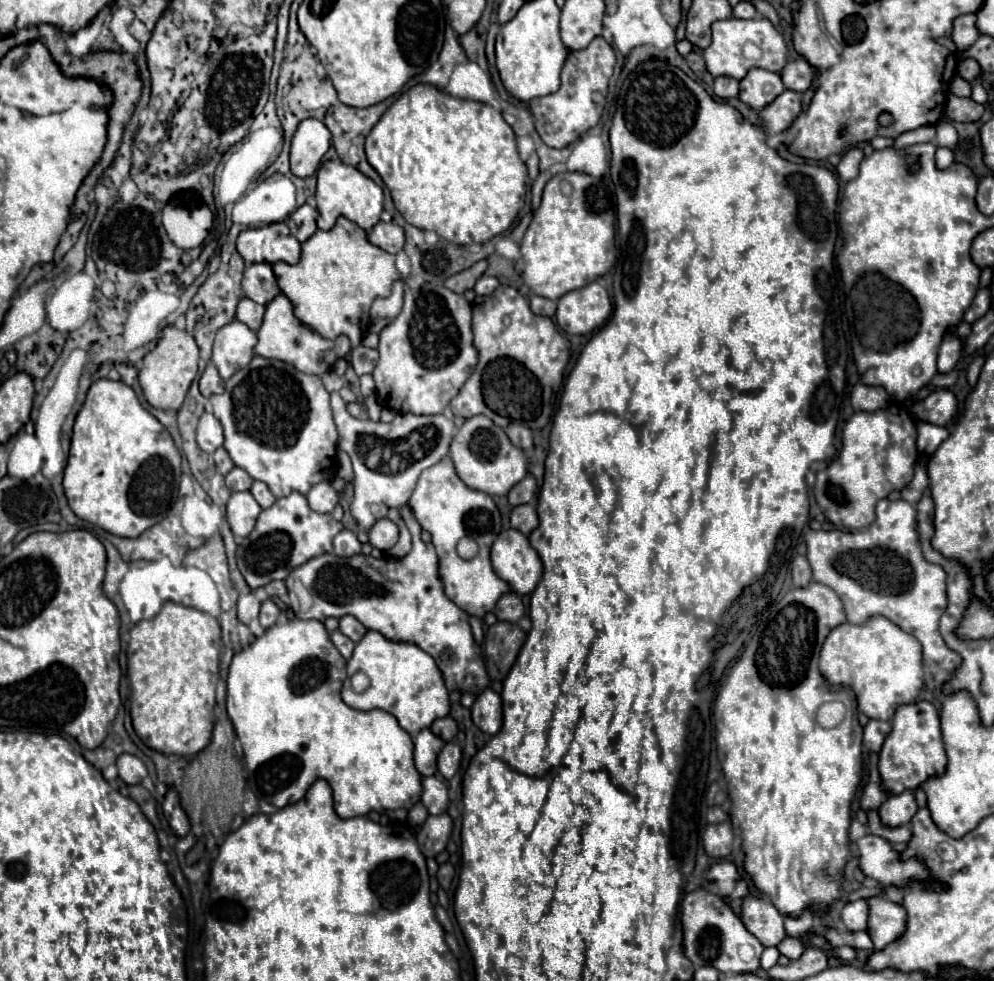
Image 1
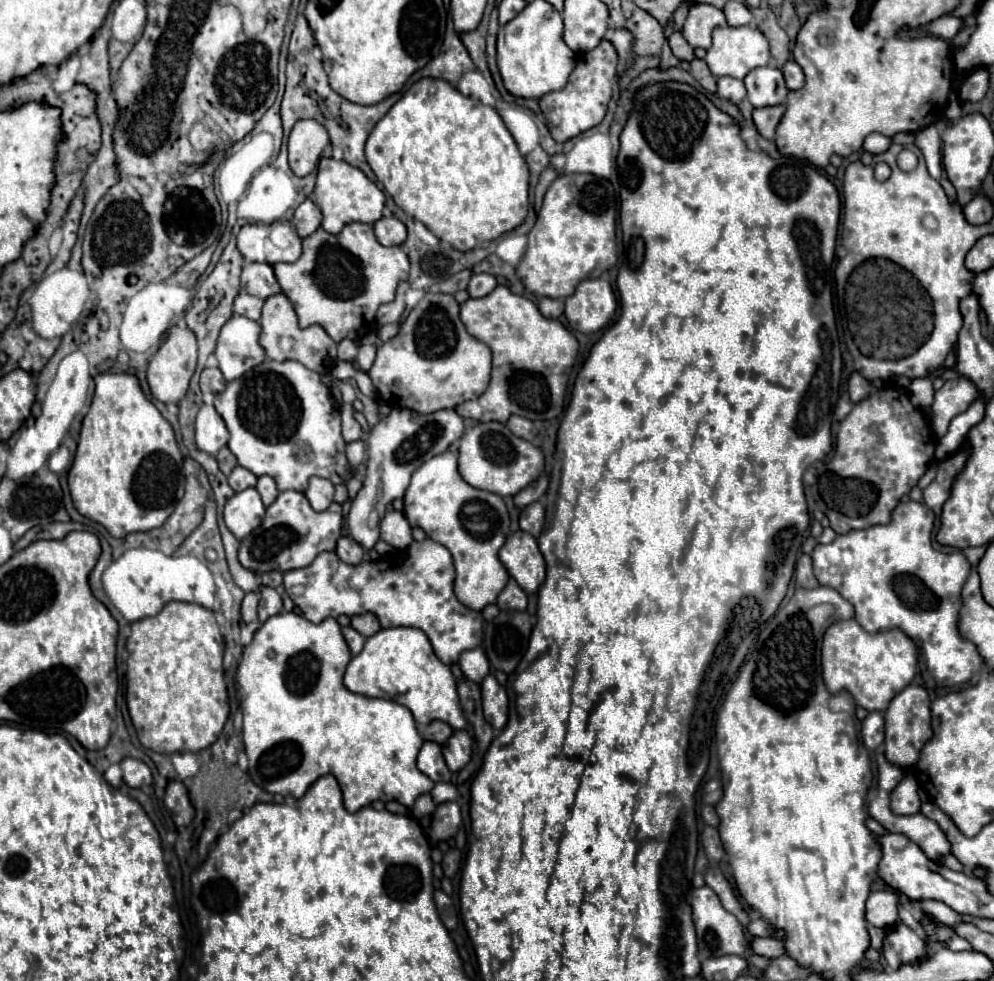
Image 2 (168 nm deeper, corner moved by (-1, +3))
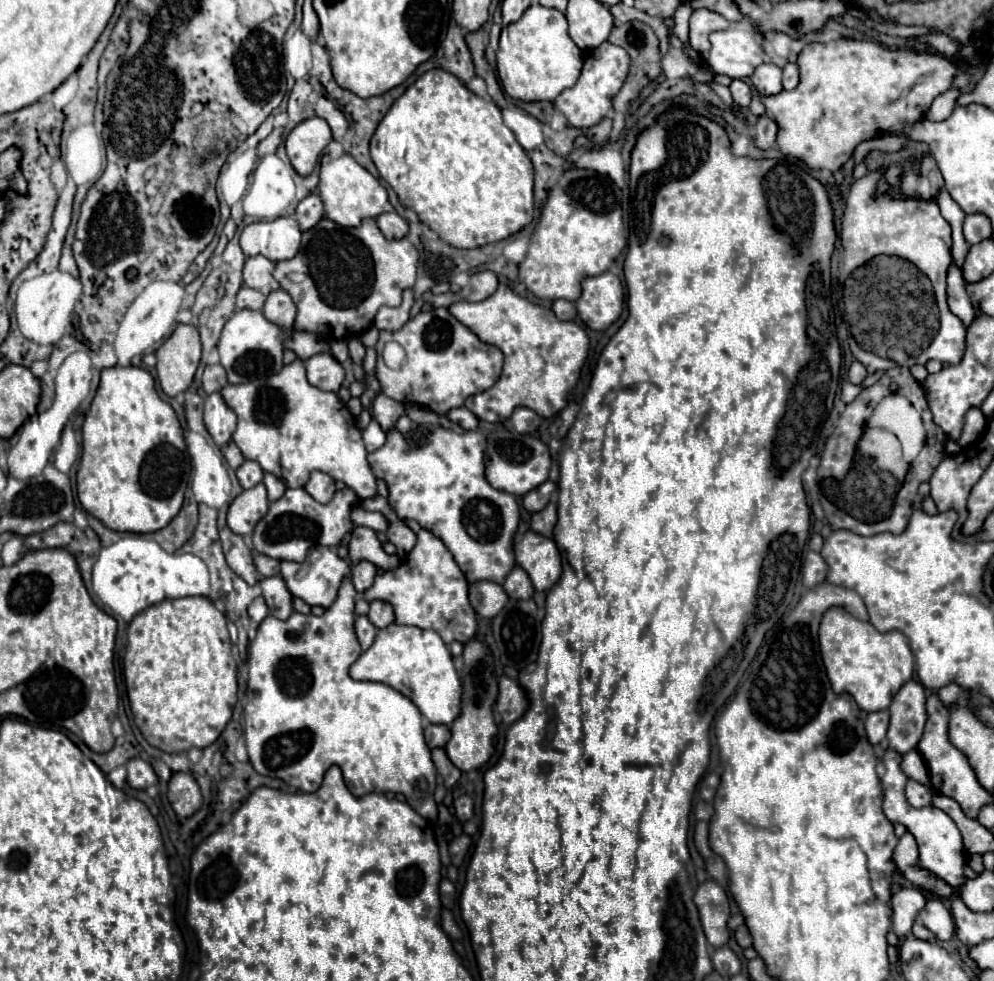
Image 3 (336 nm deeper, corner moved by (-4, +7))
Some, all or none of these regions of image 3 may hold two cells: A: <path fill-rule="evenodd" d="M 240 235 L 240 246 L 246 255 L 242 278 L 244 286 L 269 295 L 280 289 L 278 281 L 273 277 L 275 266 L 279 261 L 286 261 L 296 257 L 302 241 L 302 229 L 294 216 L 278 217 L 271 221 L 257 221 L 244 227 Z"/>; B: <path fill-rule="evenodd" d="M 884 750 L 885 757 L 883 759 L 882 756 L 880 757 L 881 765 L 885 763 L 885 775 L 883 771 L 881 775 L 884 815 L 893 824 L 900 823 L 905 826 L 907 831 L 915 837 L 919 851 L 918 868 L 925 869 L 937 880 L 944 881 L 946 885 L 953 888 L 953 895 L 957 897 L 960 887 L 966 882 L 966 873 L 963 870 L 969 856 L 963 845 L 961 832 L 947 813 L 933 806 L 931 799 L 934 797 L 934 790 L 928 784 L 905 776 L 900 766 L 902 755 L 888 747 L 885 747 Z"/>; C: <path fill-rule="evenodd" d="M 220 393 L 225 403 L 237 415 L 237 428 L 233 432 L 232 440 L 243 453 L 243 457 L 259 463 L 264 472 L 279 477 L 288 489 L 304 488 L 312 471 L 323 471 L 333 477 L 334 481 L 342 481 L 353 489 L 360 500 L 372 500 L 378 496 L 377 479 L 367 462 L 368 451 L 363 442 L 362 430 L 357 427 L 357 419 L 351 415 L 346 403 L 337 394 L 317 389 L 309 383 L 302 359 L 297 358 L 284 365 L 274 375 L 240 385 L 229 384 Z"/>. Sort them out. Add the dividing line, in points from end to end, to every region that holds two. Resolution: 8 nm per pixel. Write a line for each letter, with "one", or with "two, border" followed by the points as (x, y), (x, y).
A: two, border (246, 258), (261, 254), (275, 264)
B: two, border (908, 778), (905, 781), (904, 789), (906, 800), (914, 807), (932, 804)
C: one

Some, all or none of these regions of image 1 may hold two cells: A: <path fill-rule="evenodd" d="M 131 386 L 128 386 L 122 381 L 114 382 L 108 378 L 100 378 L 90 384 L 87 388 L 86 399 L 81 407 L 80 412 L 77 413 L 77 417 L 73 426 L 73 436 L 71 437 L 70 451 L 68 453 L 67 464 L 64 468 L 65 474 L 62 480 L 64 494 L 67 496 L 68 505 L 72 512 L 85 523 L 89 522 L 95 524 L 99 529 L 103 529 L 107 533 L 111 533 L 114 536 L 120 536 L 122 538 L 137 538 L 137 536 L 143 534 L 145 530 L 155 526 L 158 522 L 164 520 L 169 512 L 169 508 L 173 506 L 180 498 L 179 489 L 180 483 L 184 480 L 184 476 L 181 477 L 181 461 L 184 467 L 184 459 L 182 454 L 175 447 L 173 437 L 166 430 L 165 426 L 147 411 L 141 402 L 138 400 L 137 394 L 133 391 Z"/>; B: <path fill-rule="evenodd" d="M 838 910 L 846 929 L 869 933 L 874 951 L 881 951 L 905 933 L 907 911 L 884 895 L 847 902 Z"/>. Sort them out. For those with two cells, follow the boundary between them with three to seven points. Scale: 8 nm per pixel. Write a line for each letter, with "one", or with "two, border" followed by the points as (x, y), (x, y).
A: one
B: two, border (867, 900), (868, 918), (866, 930)

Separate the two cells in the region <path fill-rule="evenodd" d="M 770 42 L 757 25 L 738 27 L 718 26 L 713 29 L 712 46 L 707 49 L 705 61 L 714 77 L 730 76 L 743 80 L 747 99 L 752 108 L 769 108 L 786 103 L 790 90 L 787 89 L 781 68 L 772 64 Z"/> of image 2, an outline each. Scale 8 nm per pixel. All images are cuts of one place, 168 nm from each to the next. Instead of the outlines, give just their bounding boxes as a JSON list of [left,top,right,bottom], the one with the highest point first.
[[705,24,772,80],[743,64,790,108]]

